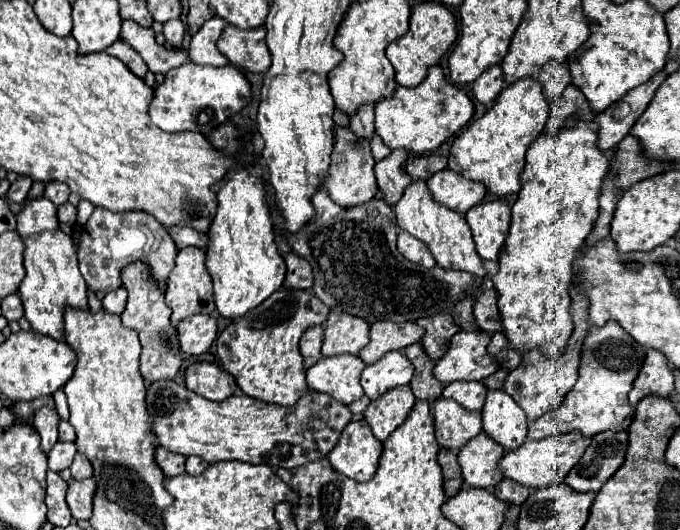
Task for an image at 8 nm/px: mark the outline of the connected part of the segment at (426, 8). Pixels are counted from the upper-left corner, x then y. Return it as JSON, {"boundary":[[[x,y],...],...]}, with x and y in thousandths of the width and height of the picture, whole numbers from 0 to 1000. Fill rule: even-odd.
{"boundary":[[[647,4],[612,8],[606,15],[606,30],[603,30],[603,57],[591,72],[571,83],[571,91],[568,91],[568,106],[582,132],[582,155],[588,162],[618,158],[626,147],[629,125],[644,121],[650,102],[659,98],[659,91],[671,79],[671,72],[674,72],[671,30],[659,15],[653,15],[653,8],[647,8]]]}

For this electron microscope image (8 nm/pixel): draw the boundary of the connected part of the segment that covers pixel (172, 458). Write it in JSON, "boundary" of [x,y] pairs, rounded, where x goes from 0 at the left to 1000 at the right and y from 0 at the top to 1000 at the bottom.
{"boundary":[[[232,842],[232,849],[229,849],[229,872],[232,872],[232,879],[241,887],[241,894],[244,894],[247,902],[253,902],[253,898],[262,898],[262,894],[271,891],[271,872],[274,872],[274,864],[265,860],[265,857],[247,853],[241,842]]]}

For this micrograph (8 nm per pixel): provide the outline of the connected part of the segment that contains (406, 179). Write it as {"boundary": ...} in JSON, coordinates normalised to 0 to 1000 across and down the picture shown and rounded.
{"boundary":[[[585,279],[576,283],[565,302],[556,302],[550,313],[556,355],[565,362],[565,377],[576,389],[591,374],[594,355],[606,343],[606,336],[594,325],[597,298],[600,287],[594,287],[594,279]]]}

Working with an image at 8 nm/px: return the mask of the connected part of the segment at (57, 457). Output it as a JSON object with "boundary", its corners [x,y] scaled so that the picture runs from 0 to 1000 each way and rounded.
{"boundary":[[[82,834],[82,842],[71,857],[71,883],[79,891],[103,883],[109,860],[112,860],[112,838],[109,834]]]}

